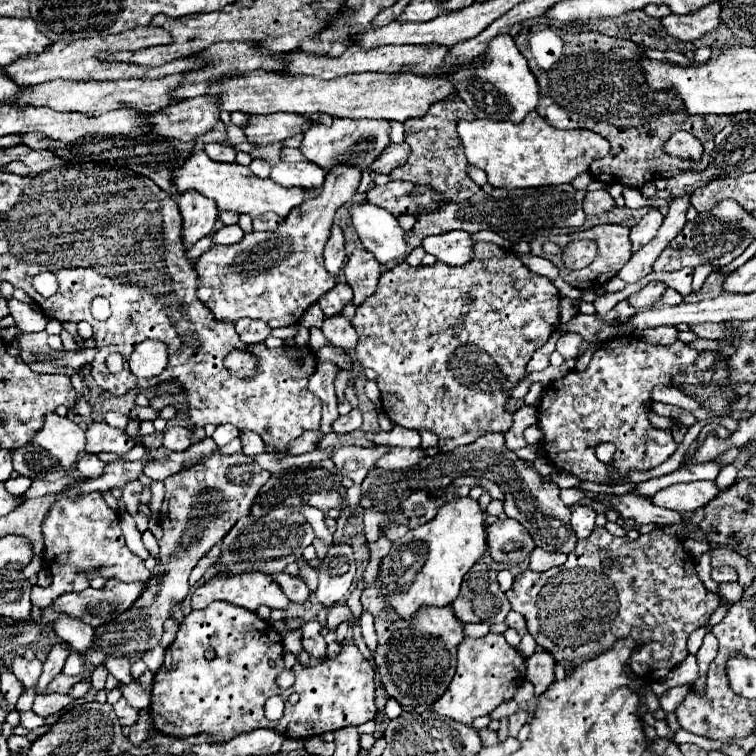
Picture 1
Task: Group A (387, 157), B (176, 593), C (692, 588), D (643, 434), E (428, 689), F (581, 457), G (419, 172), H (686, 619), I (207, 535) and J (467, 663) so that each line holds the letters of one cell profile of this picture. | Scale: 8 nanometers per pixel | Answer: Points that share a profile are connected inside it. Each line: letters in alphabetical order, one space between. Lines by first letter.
A
B I
C H
D F
E
G
J

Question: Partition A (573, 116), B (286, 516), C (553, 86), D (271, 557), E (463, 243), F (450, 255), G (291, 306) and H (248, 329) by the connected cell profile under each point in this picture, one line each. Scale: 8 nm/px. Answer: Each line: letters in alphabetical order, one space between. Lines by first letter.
A C
B D
E F
G
H

